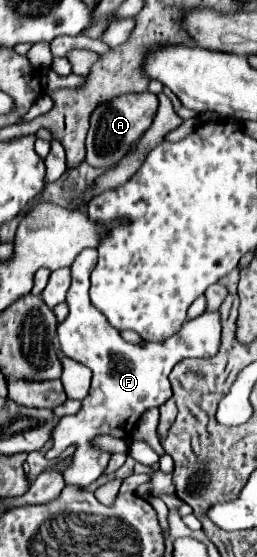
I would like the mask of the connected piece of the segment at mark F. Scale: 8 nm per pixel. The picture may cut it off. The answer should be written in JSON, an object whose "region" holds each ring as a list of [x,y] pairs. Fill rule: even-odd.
{"region":[[[88,248],[78,254],[72,264],[72,286],[68,290],[68,318],[58,326],[60,350],[64,356],[88,366],[92,370],[92,388],[90,394],[82,400],[82,408],[74,416],[64,416],[58,420],[58,426],[52,434],[53,447],[46,454],[48,460],[57,460],[64,448],[75,444],[76,450],[72,462],[62,470],[66,484],[88,488],[96,482],[110,460],[110,452],[92,446],[96,436],[116,436],[128,438],[134,430],[138,418],[154,406],[162,406],[170,396],[172,388],[168,382],[168,374],[184,358],[212,358],[220,350],[220,312],[204,310],[198,318],[182,324],[176,336],[162,342],[142,342],[128,344],[122,340],[116,328],[108,324],[102,312],[98,312],[88,296],[90,274],[96,266],[98,252]],[[78,449],[78,450],[77,450]]]}

